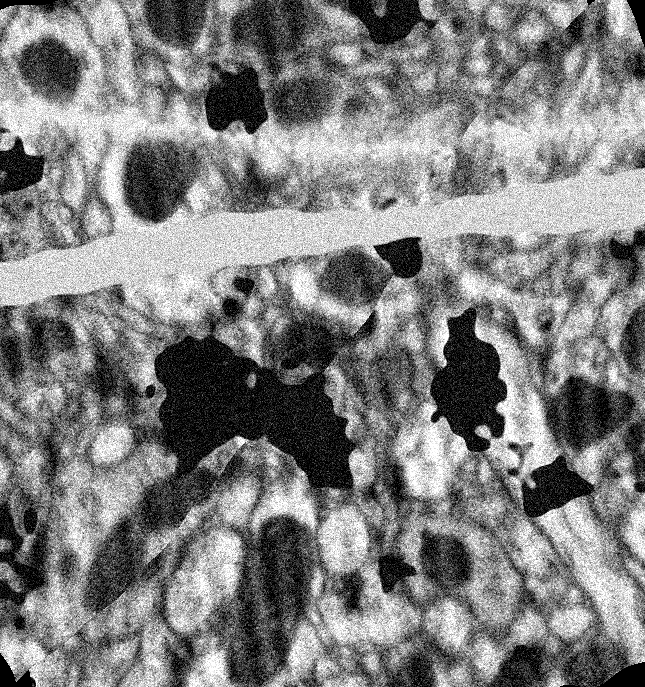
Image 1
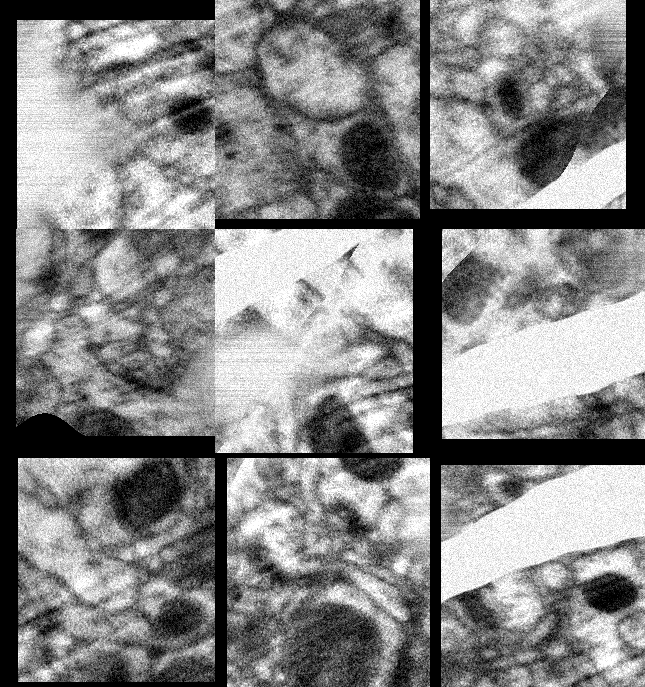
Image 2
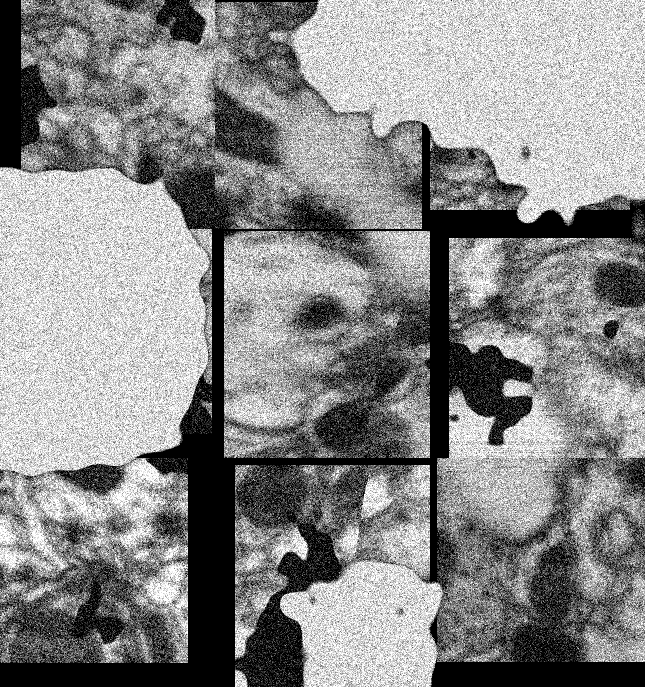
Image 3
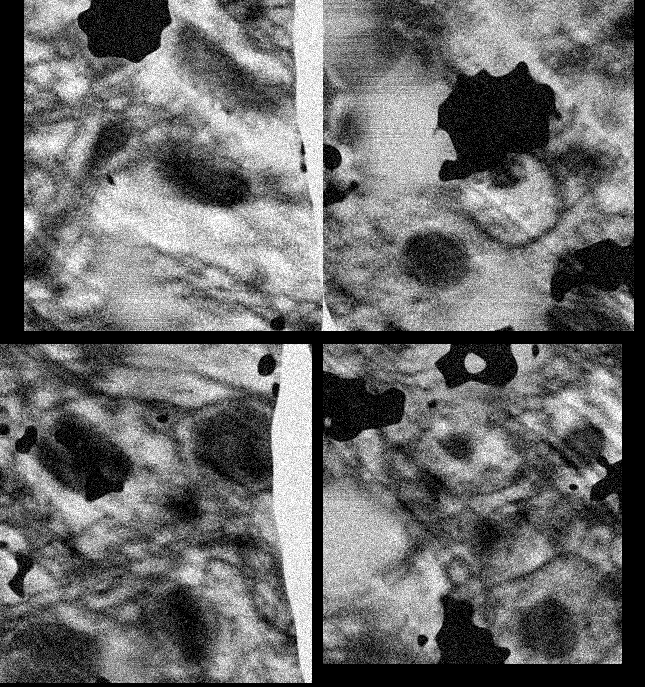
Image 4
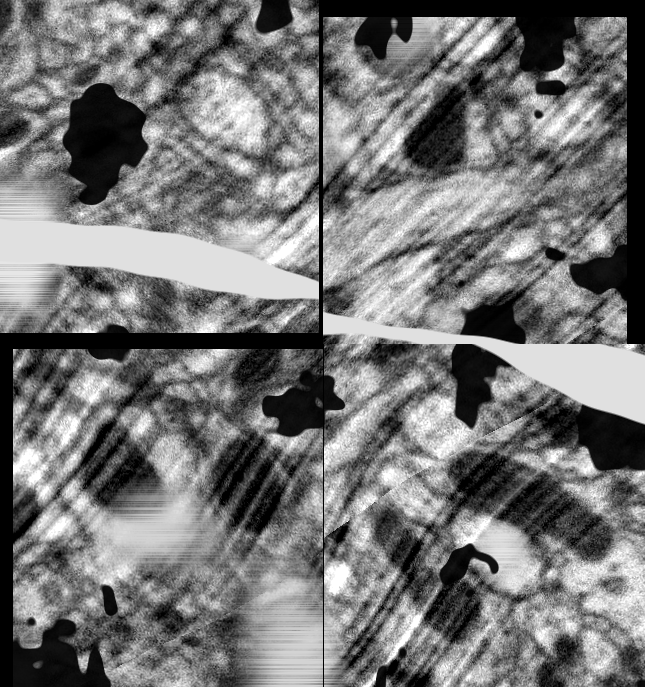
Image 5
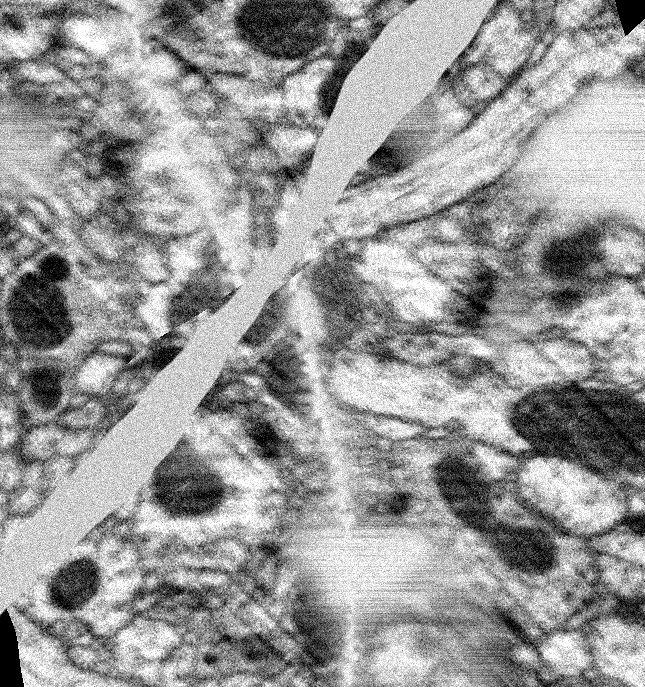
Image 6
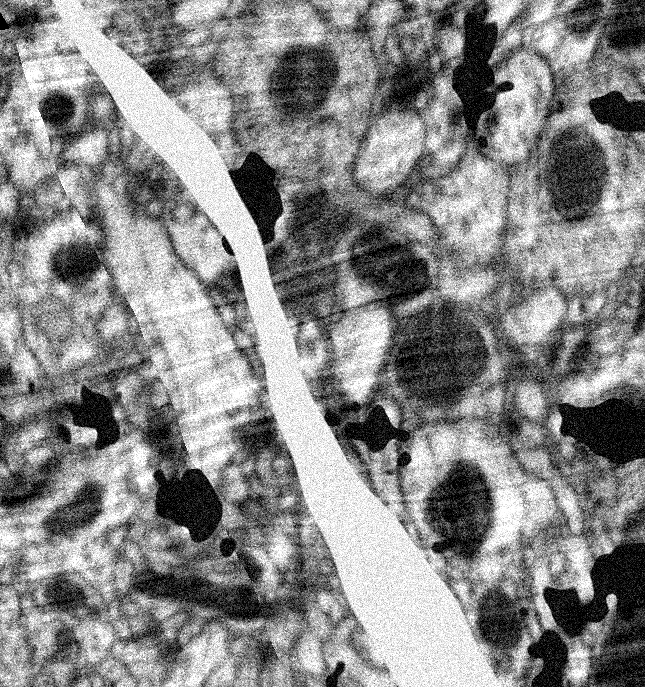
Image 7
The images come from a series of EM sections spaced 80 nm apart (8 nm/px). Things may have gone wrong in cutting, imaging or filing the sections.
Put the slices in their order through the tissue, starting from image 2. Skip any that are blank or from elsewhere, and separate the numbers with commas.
2, 3, 4, 7, 5, 1, 6

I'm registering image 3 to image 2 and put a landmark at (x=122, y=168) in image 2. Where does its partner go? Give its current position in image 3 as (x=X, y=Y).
(x=550, y=334)

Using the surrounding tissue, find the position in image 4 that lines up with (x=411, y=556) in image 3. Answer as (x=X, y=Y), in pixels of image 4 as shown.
(x=393, y=230)

